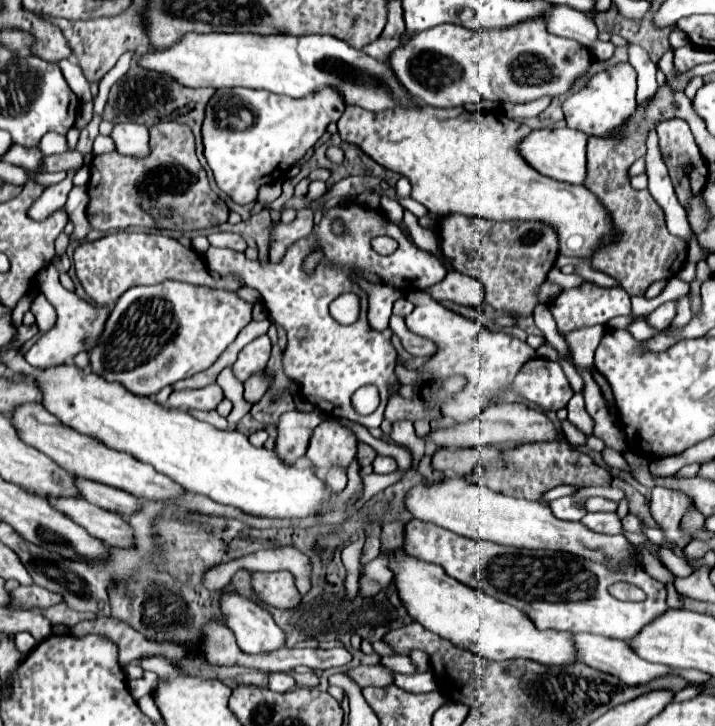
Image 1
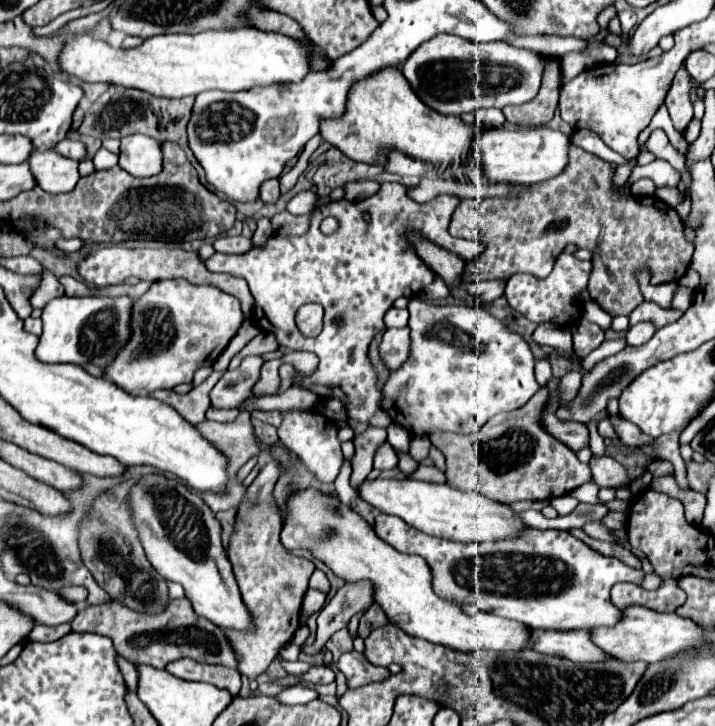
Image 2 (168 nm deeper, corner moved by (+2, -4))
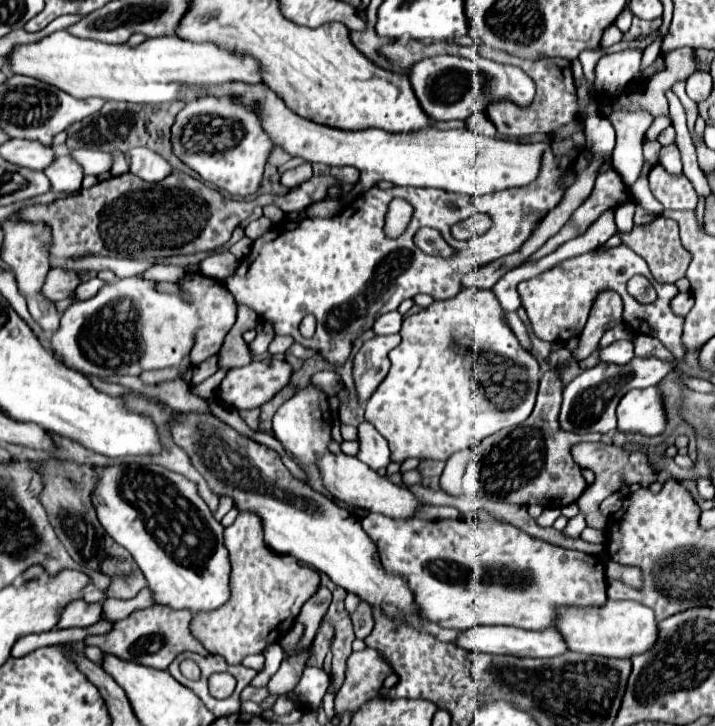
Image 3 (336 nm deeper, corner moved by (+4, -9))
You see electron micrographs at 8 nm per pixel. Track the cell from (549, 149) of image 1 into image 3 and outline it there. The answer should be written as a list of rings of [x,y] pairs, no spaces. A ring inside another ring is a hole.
[[[225,83],[225,87],[213,87],[213,91],[209,91],[209,97],[239,97],[245,107],[257,111],[263,131],[269,135],[269,139],[273,139],[277,147],[293,157],[301,157],[309,163],[323,163],[329,167],[357,167],[361,171],[361,177],[359,183],[349,191],[349,199],[365,193],[379,181],[391,181],[395,185],[411,187],[439,187],[467,195],[487,195],[509,187],[523,187],[539,175],[541,153],[549,147],[549,143],[525,145],[501,137],[481,137],[467,129],[421,129],[413,133],[389,133],[371,127],[361,131],[341,131],[297,117],[263,83]]]

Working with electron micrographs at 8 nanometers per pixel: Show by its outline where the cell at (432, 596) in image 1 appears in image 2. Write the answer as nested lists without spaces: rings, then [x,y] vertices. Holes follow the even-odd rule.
[[[315,490],[293,494],[281,530],[281,542],[287,550],[309,548],[313,556],[323,560],[345,582],[359,582],[363,578],[371,580],[375,584],[375,602],[383,608],[387,618],[415,638],[443,644],[459,652],[517,652],[531,648],[531,628],[525,628],[521,622],[497,618],[487,612],[463,614],[459,602],[439,598],[433,590],[431,568],[423,558],[397,552],[373,532],[367,520],[333,496]]]

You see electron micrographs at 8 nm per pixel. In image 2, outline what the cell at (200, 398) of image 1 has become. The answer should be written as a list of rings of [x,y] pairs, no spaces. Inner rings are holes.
[[[247,356],[237,370],[227,370],[211,390],[211,408],[237,408],[251,396],[251,388],[259,378],[261,356]]]

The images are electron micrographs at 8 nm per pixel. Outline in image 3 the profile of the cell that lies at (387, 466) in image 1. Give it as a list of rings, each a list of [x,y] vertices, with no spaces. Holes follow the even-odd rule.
[[[363,421],[357,431],[359,431],[359,445],[361,445],[357,457],[363,463],[367,463],[371,469],[387,467],[391,457],[387,441],[367,421]]]

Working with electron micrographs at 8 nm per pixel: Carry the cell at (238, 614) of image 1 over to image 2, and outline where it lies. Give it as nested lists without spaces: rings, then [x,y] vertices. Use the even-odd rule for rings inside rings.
[[[145,476],[131,492],[131,508],[149,562],[167,580],[183,584],[195,612],[215,622],[223,630],[253,630],[253,618],[239,594],[235,576],[231,572],[231,562],[221,544],[221,526],[213,516],[211,508],[201,500],[201,496],[191,492],[179,480],[169,480],[165,476]]]

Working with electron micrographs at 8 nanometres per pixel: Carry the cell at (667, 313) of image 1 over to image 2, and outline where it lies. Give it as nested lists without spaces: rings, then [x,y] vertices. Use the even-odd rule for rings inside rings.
[[[639,322],[635,326],[631,326],[631,330],[627,332],[627,344],[629,346],[641,346],[645,342],[651,340],[651,336],[655,334],[655,324],[653,322]]]

